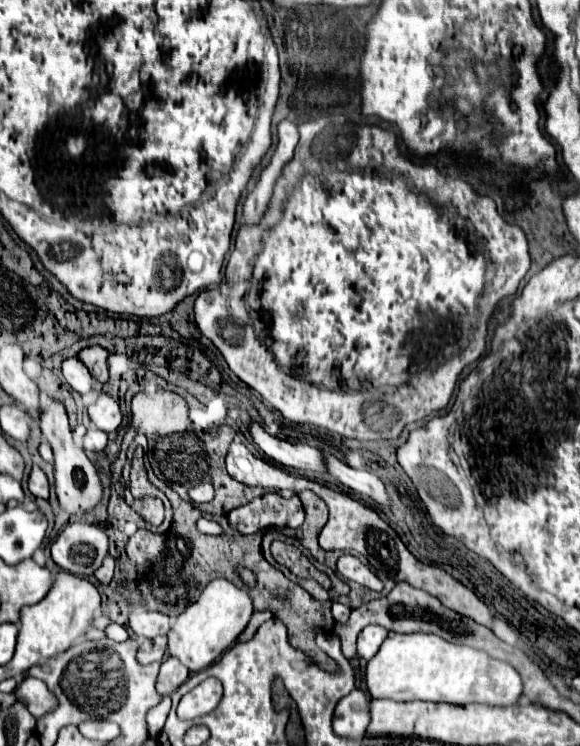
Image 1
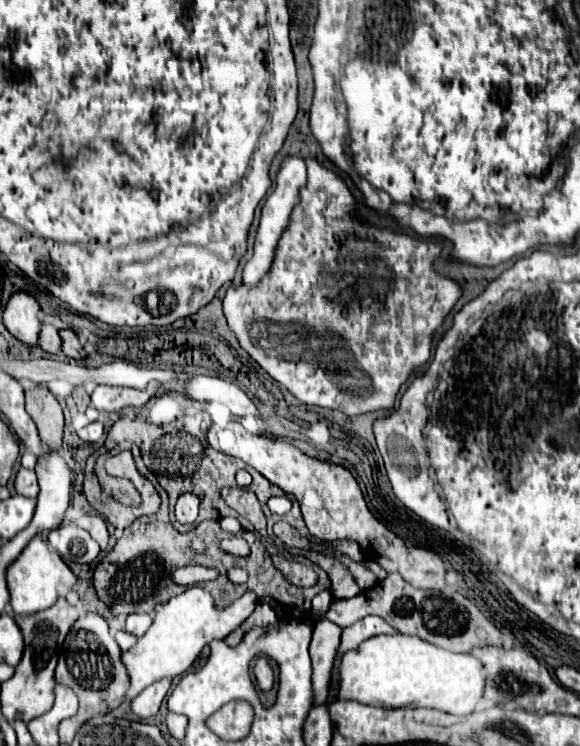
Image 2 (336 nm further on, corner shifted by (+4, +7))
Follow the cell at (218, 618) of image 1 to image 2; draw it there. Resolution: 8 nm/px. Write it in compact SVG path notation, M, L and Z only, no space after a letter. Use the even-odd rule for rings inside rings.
M190 587L184 593L172 597L168 603L164 603L150 625L150 629L144 633L144 637L138 639L134 647L122 653L122 663L130 677L130 689L126 691L126 701L132 701L138 697L150 683L156 683L164 677L174 679L182 675L200 655L204 645L208 645L214 639L224 639L228 633L232 633L256 607L256 595L252 591L246 591L240 599L230 603L226 609L216 609L212 595L202 587Z

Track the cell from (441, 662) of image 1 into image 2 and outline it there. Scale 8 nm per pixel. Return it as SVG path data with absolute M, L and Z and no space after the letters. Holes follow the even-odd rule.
M378 635L342 655L338 699L376 707L432 707L468 715L484 695L484 671L478 659L452 653L412 635Z

